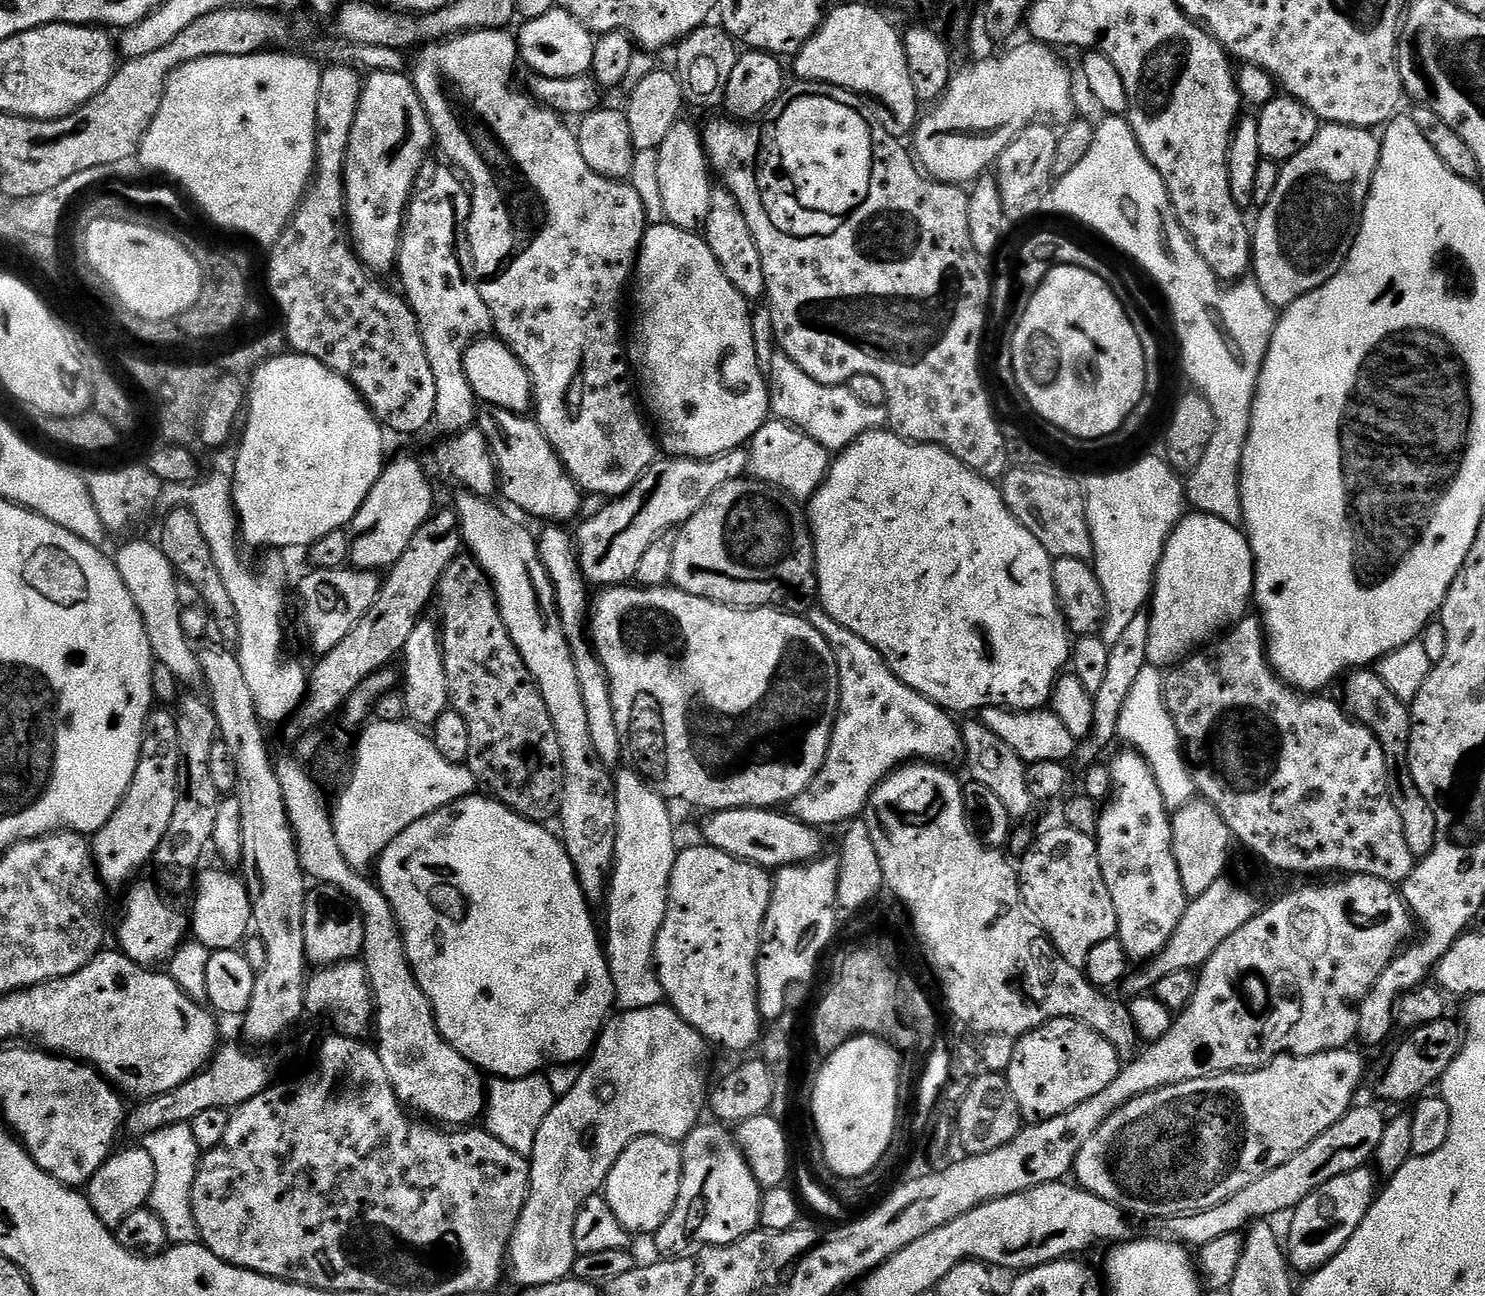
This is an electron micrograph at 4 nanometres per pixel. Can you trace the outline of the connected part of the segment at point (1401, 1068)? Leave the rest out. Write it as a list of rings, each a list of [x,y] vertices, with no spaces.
[[[1452,1018],[1427,1023],[1424,1027],[1409,1031],[1405,1036],[1407,1037],[1395,1050],[1378,1086],[1379,1094],[1388,1104],[1411,1103],[1425,1095],[1431,1085],[1433,1087],[1439,1083],[1463,1044],[1463,1029]]]

